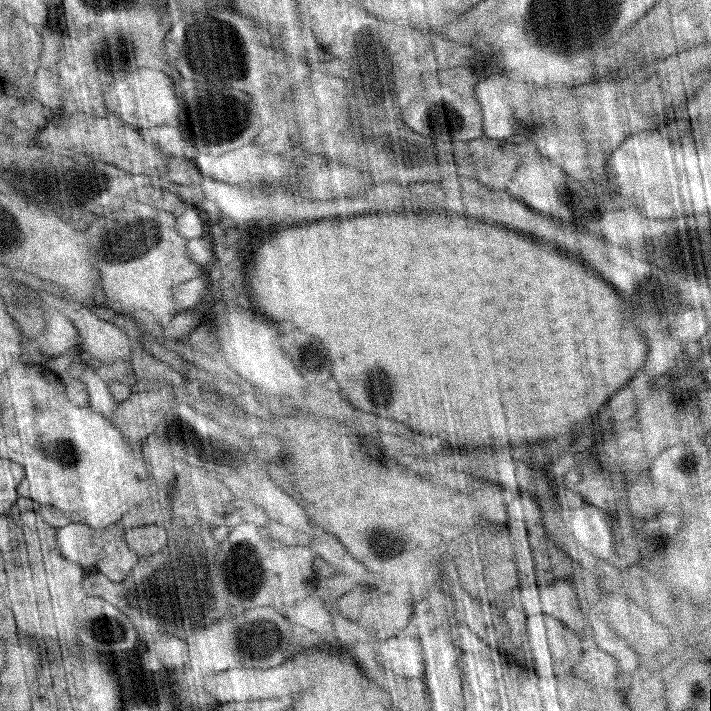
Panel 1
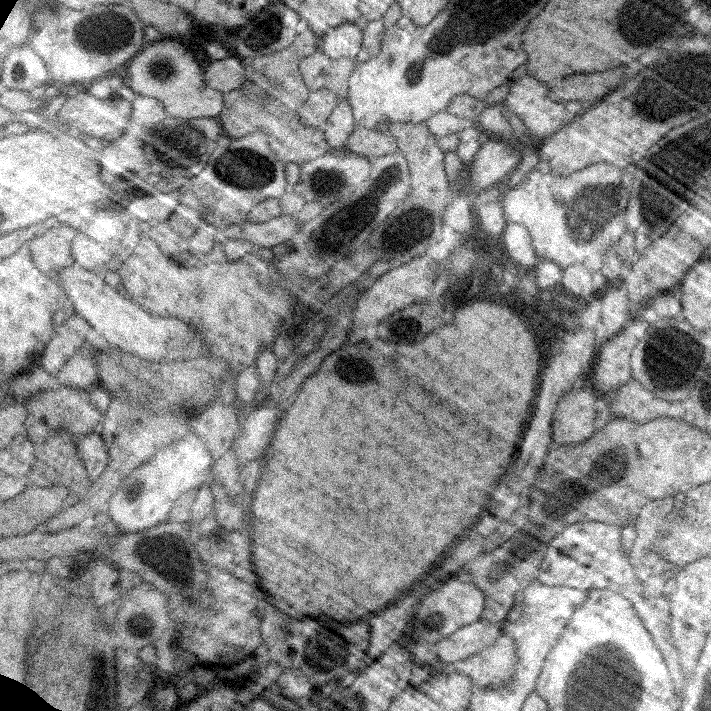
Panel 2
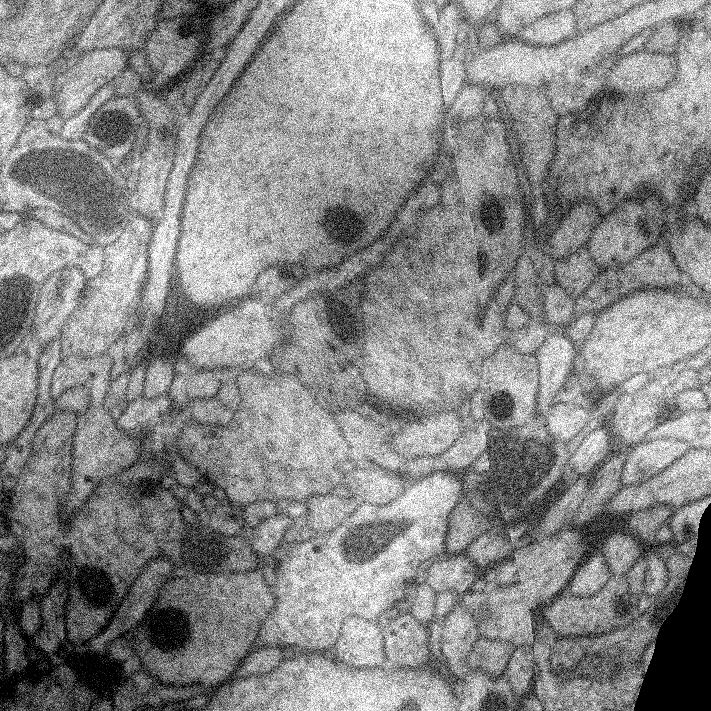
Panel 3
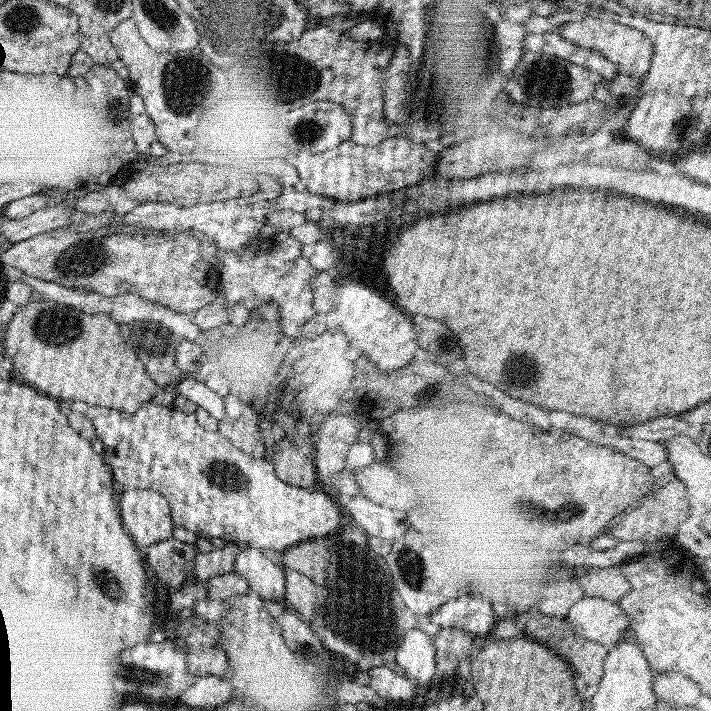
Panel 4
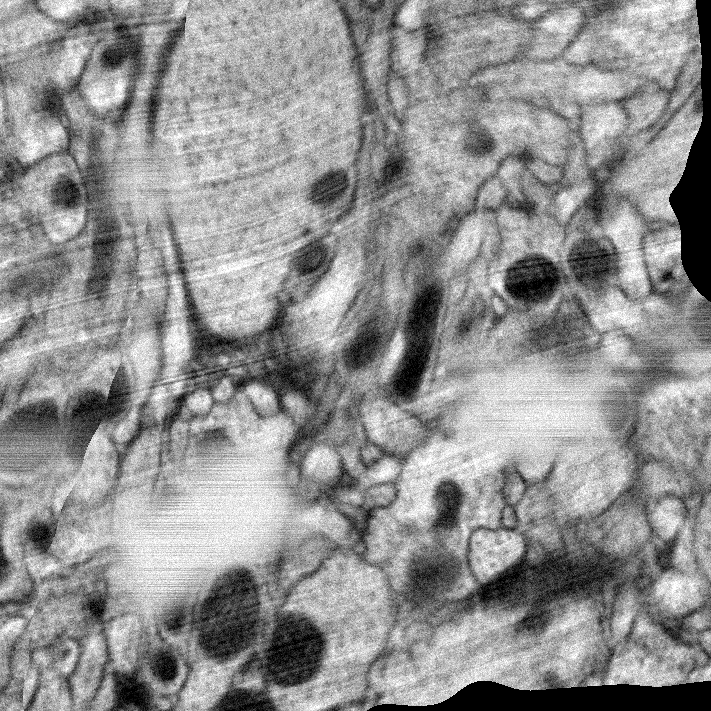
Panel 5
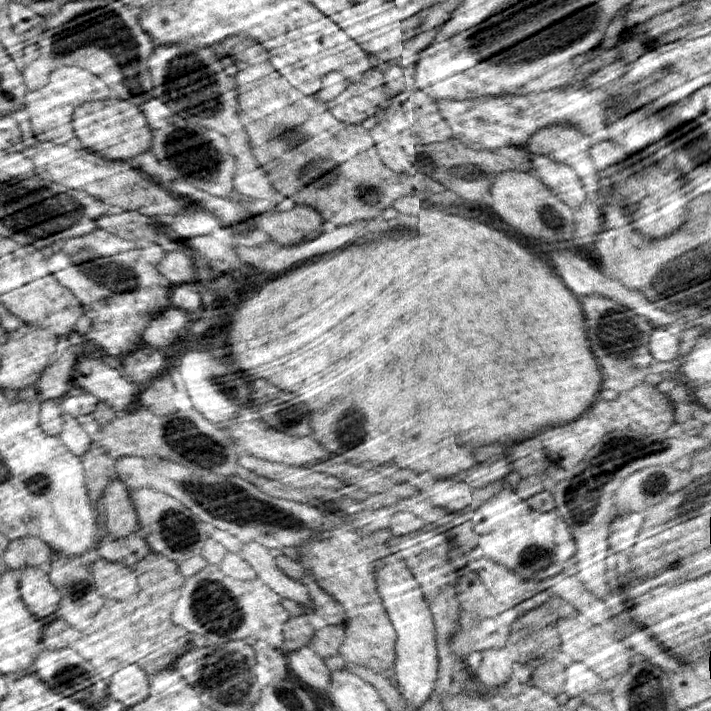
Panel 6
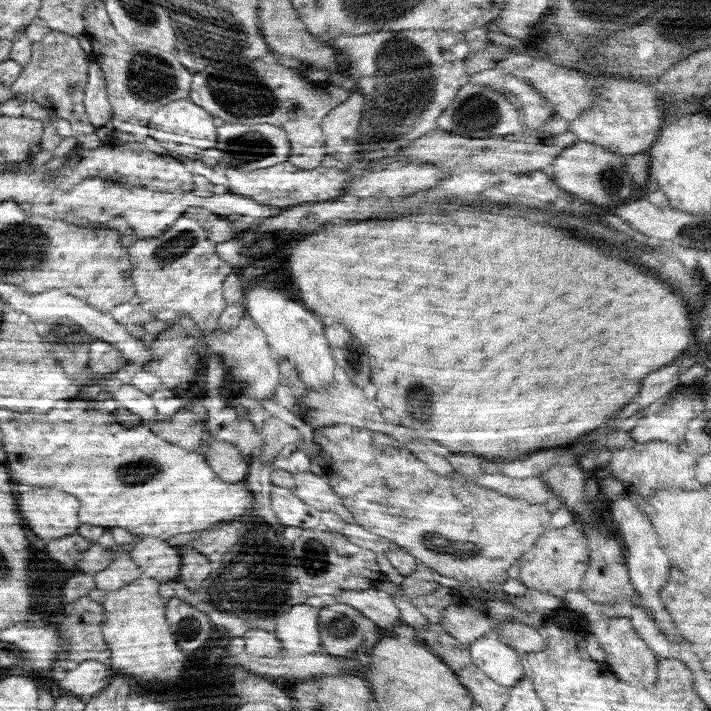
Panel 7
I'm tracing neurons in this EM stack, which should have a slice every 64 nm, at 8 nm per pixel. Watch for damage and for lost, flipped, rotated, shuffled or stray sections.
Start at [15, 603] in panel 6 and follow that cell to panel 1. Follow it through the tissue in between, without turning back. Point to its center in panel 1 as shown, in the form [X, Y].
[46, 599]

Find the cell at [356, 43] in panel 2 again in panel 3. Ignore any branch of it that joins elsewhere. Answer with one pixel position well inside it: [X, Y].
[457, 573]

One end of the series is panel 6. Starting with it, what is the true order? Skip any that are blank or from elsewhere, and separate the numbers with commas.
6, 2, 5, 1, 7, 4, 3

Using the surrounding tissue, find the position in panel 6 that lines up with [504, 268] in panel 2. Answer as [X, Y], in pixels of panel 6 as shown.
[195, 345]

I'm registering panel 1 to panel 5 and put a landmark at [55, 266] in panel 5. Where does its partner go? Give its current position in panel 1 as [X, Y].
[376, 90]

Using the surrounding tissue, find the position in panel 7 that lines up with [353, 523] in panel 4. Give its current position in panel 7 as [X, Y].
[274, 511]

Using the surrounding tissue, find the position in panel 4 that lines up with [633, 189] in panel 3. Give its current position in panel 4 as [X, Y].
[647, 612]

